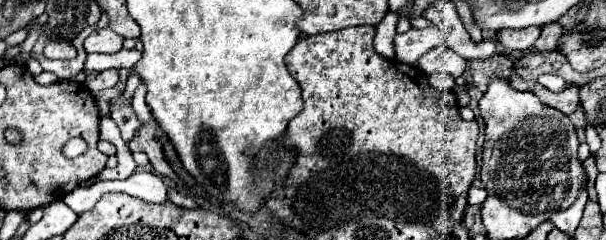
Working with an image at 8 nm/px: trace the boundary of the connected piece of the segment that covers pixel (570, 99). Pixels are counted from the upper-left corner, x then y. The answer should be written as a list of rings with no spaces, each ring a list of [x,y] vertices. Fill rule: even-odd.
[[[513,75],[509,79],[509,83],[515,89],[525,89],[525,91],[535,93],[545,105],[555,107],[565,115],[571,115],[579,107],[579,85],[567,85],[561,93],[553,93],[553,91],[545,89],[543,85],[539,85],[537,81],[521,81],[517,75]],[[521,83],[523,83],[523,87],[521,87]]]

